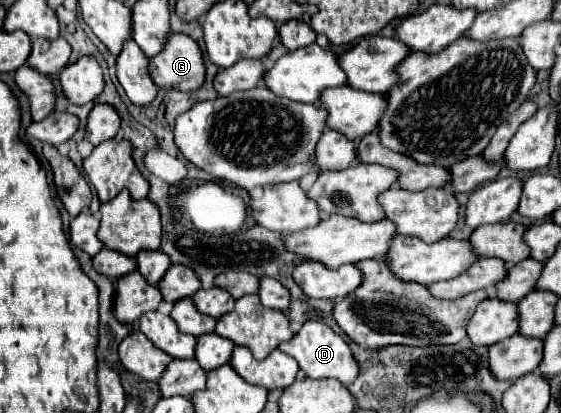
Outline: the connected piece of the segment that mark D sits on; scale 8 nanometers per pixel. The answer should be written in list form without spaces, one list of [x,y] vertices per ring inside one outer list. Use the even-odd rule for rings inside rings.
[[[316,320],[304,322],[304,326],[300,328],[300,332],[292,340],[282,342],[278,346],[278,350],[282,350],[284,354],[292,356],[298,362],[300,370],[308,378],[336,378],[344,386],[348,386],[358,376],[358,364],[354,362],[350,346],[346,344],[346,340],[342,336],[338,336],[336,332],[332,332],[332,328],[326,326],[324,322],[316,322]]]

